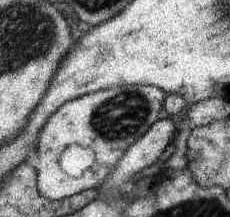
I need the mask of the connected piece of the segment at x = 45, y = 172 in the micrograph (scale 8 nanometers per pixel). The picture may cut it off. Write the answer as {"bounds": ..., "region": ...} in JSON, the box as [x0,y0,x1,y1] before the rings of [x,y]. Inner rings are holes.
{"bounds":[36,85,166,201],"region":[[[120,85],[119,87],[104,89],[102,92],[85,94],[60,105],[60,108],[51,114],[39,132],[36,146],[38,151],[38,169],[36,171],[37,189],[40,194],[51,201],[59,201],[88,189],[98,189],[115,171],[121,156],[154,124],[156,119],[161,117],[166,95],[163,90],[152,85]],[[72,145],[81,146],[94,152],[94,164],[88,170],[84,170],[84,174],[80,178],[68,176],[60,166],[59,160],[63,149]]]}

